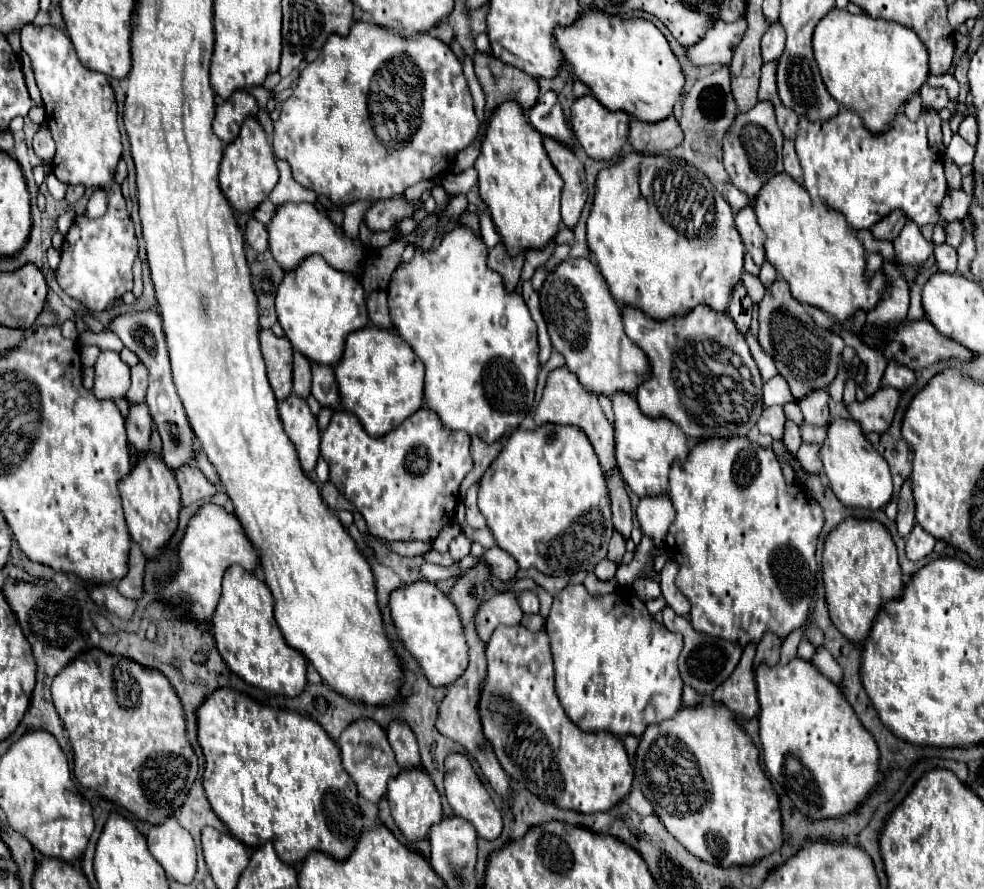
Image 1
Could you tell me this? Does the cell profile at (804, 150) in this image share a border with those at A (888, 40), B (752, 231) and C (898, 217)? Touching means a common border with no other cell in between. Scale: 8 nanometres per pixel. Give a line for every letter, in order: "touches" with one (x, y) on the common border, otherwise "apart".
A: touches (866, 127)
B: apart
C: touches (889, 213)

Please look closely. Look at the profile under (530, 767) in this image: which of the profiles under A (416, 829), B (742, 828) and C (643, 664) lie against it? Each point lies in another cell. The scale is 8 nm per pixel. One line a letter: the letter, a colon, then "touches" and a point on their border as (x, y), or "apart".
A: apart
B: touches (633, 772)
C: touches (561, 702)

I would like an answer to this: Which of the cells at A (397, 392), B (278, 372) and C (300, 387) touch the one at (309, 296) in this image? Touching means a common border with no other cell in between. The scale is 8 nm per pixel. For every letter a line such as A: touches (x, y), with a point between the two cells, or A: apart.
A: touches (345, 342)
B: touches (290, 342)
C: touches (303, 355)

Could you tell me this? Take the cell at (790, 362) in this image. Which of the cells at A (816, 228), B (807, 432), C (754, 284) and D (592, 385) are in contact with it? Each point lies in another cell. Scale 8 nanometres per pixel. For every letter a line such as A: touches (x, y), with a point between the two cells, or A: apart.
A: touches (791, 292)
B: apart
C: touches (763, 295)
D: apart

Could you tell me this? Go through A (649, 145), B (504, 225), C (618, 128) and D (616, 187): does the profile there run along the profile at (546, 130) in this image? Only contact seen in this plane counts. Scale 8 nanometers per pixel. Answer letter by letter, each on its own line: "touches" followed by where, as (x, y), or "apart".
A: apart
B: touches (531, 126)
C: touches (572, 132)
D: apart

